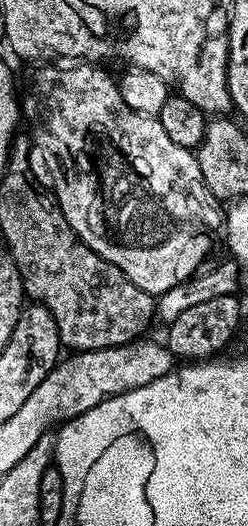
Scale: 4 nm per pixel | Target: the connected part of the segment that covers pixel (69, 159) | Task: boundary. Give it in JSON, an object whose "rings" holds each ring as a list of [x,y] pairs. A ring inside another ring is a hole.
{"rings":[[[89,62],[65,67],[69,68],[39,69],[33,76],[37,96],[22,95],[19,100],[36,155],[41,155],[53,179],[51,191],[77,237],[95,254],[119,266],[135,286],[159,298],[171,286],[187,282],[206,267],[205,259],[216,250],[217,243],[222,243],[225,212],[209,191],[196,155],[175,146],[158,117],[131,110],[123,102],[120,83],[101,69],[104,67]]]}

